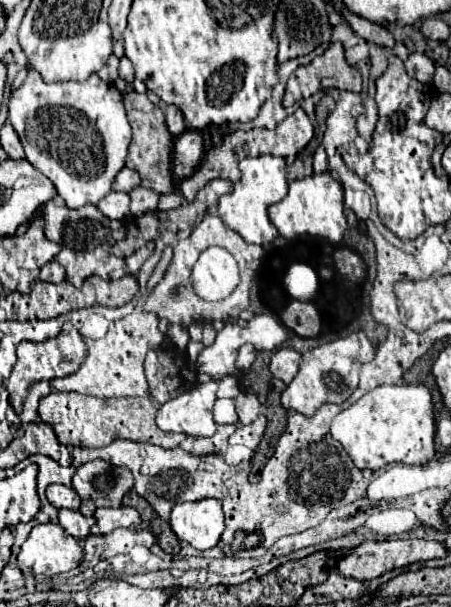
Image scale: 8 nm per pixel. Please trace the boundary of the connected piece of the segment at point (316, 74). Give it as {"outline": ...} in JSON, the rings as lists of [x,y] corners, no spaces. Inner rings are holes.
{"outline":[[[331,43],[331,47],[313,63],[298,67],[290,76],[282,99],[284,107],[308,98],[321,89],[345,89],[361,93],[361,73],[357,67],[349,65],[343,55],[341,43]]]}

